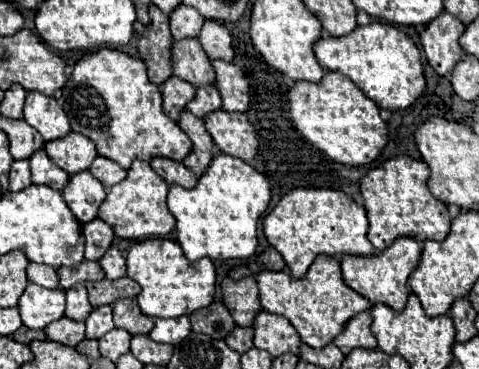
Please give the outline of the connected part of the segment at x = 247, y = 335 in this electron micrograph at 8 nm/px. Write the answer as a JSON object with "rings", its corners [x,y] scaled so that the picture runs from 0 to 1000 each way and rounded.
{"rings":[[[491,883],[491,894],[482,894],[482,911],[474,911],[474,938],[486,943],[491,954],[516,954],[528,938],[528,889],[507,889],[507,883]]]}

